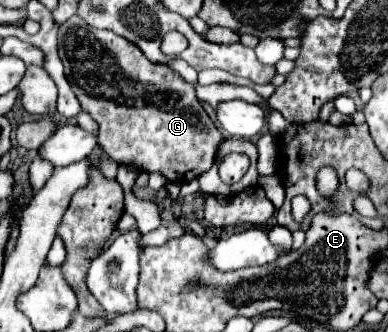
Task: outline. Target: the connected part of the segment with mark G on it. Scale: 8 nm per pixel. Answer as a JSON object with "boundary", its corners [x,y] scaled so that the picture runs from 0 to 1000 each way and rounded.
{"boundary":[[[211,54],[155,72],[149,163],[211,331],[258,380],[263,452],[304,494],[412,518],[438,548],[500,542],[552,494],[572,404],[526,337],[500,259],[469,229],[387,187],[314,108],[232,84]]]}

